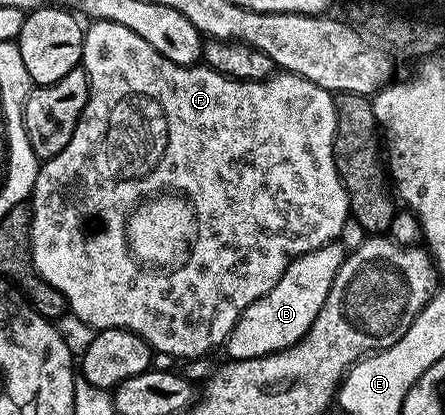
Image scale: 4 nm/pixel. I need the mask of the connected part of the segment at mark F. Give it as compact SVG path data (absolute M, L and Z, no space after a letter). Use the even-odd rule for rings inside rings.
M92 21L85 28L82 68L88 76L90 91L86 107L78 119L78 127L74 127L70 143L66 143L58 155L41 164L32 188L30 264L35 276L59 291L66 299L68 313L82 319L95 331L128 329L138 334L157 354L204 357L211 349L219 345L221 348L227 342L242 311L246 311L254 299L262 299L262 295L282 279L282 271L286 271L298 255L306 255L306 251L314 251L337 240L342 223L350 220L347 192L335 169L333 94L310 83L310 79L283 71L273 72L271 77L262 81L239 81L203 63L179 65L154 51L154 47L150 47L142 35L134 35L130 27L109 21ZM80 197L104 197L104 201L96 201L96 209L88 205L88 209L84 209L84 217L80 217L80 209L76 209L76 217L72 217L72 201L80 201ZM72 237L76 237L76 257L72 257Z

